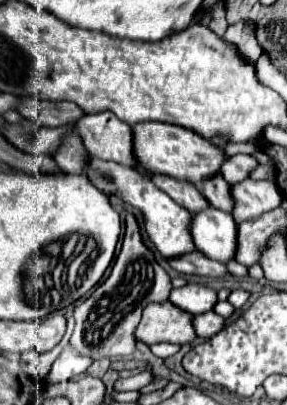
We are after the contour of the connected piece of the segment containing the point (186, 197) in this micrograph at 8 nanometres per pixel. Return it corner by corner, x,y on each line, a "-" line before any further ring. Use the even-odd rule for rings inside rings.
153,175
151,181
157,189
165,191
175,203
185,207
187,211
201,211
209,205
205,201
205,197
201,195
201,191
189,181
179,181
179,179
173,179
169,175

